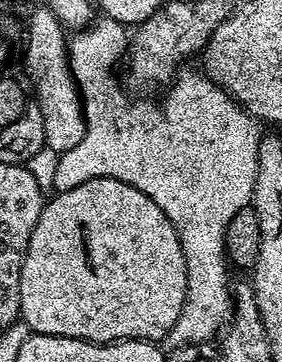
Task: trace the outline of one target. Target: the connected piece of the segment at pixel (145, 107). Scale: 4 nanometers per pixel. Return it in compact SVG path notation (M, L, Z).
M99 16L92 21L91 25L76 29L74 34L75 39L72 37L69 42L71 70L83 101L84 120L87 123L87 127L79 144L74 145L73 148L63 153L44 147L27 162L26 168L33 173L38 186L45 192L52 191L50 189L55 185L56 187L53 189L60 194L64 194L65 192L69 192L69 188L77 188L77 184L85 184L89 180L97 180L98 178L121 180L125 184L129 184L133 188L145 192L145 196L149 196L149 200L153 200L153 204L157 204L157 208L161 208L161 212L165 212L165 216L173 224L173 228L181 240L181 248L187 257L187 295L185 296L185 304L183 305L181 316L170 332L170 341L173 340L172 343L175 344L200 344L199 342L207 342L215 333L218 335L226 327L233 313L233 290L232 287L227 287L227 266L229 267L229 259L226 248L226 228L229 222L233 220L235 213L239 212L241 208L252 205L253 202L255 181L257 180L257 164L259 163L260 123L252 118L222 86L218 86L213 79L203 72L200 72L200 74L180 73L172 81L166 93L162 95L162 98L164 98L160 106L155 103L155 100L136 100L134 97L129 96L128 91L121 85L117 74L114 74L115 65L118 62L120 65L129 41L129 34L123 23L106 16Z

